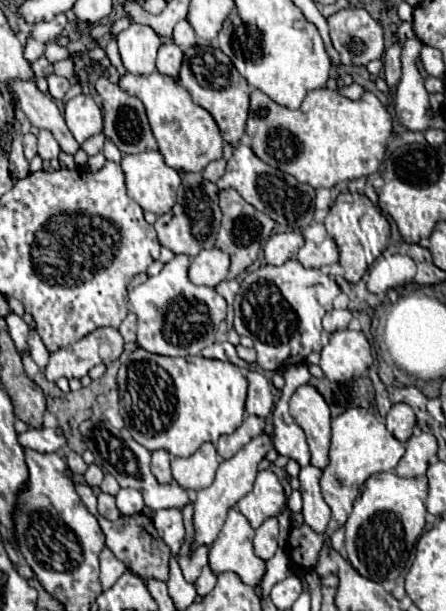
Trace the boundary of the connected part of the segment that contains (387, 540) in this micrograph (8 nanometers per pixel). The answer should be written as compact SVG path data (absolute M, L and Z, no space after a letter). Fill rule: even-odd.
M381 472L365 480L353 504L353 512L345 522L347 558L361 576L375 582L399 578L425 528L425 498L425 476L401 478L395 472Z

